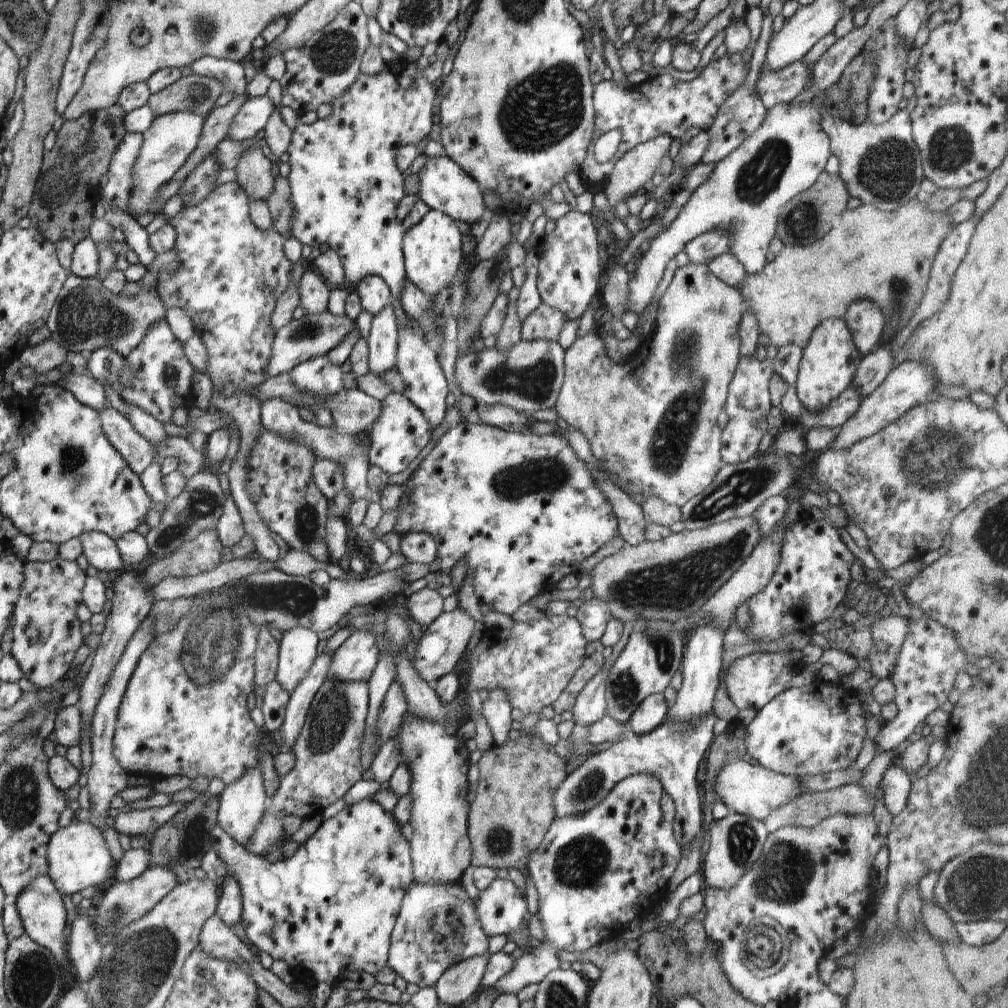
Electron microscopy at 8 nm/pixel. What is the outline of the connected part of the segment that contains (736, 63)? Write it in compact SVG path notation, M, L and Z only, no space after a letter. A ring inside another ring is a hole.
M725 53L719 60L711 60L705 68L702 69L700 75L690 81L683 83L682 80L674 80L670 74L650 76L643 83L628 86L628 88L620 88L613 80L601 81L593 86L593 105L595 108L594 138L587 148L585 162L578 168L579 176L586 187L598 188L606 186L607 178L610 176L614 164L626 154L631 148L637 144L651 141L660 135L671 136L672 139L681 139L689 128L702 128L702 131L708 130L709 126L714 122L714 116L717 115L718 109L722 103L744 82L747 73L748 63L744 62L743 56L738 54ZM610 130L620 130L621 142L616 153L608 162L598 163L594 158L594 142L601 134L606 134Z

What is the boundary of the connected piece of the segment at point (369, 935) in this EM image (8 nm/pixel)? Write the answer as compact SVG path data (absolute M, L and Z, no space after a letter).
M371 797L364 798L359 802L345 805L335 816L323 820L316 832L305 842L299 845L298 850L287 859L282 859L276 863L270 863L266 858L255 855L247 851L246 847L238 844L233 838L222 830L220 825L214 826L211 830L211 841L213 849L224 861L227 872L231 877L235 877L240 885L242 899L242 914L240 923L245 928L248 940L262 952L270 954L273 960L284 960L289 965L289 970L294 976L294 981L302 982L307 986L313 987L319 981L327 981L335 986L346 969L358 969L358 972L376 973L384 966L387 966L389 948L391 947L390 932L394 928L396 916L400 912L400 902L402 902L402 888L408 888L410 882L413 884L413 864L411 861L410 842L400 832L401 826L396 822L392 812L385 811L379 803L373 801Z

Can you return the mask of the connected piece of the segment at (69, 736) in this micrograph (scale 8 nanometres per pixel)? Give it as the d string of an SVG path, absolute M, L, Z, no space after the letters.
M76 704L56 711L53 730L57 744L62 744L66 748L78 745L83 728L84 720L81 717L81 709Z

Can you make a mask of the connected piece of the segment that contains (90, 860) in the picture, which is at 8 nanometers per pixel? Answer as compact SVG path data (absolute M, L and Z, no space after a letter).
M73 820L68 826L58 829L48 844L49 870L47 875L54 880L60 892L66 896L80 892L86 886L98 887L108 876L112 876L112 856L106 848L104 836L90 823Z

